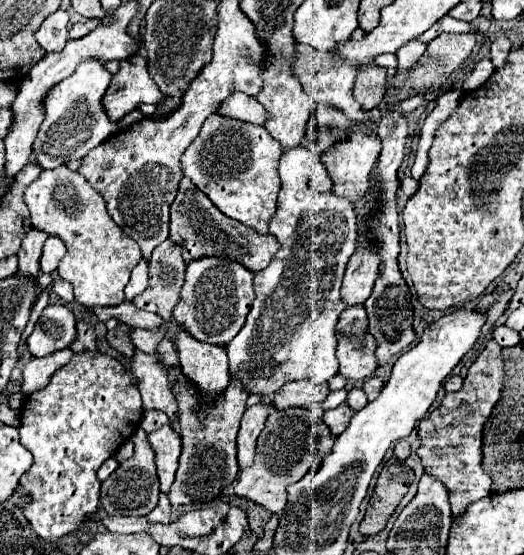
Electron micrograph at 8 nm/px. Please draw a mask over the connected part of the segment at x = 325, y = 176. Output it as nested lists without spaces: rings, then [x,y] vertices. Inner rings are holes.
[[[315,163],[313,173],[309,177],[309,185],[311,185],[311,189],[315,189],[319,193],[321,191],[329,191],[333,187],[333,181],[331,181],[331,177],[329,177],[329,173],[327,173],[323,163]]]

